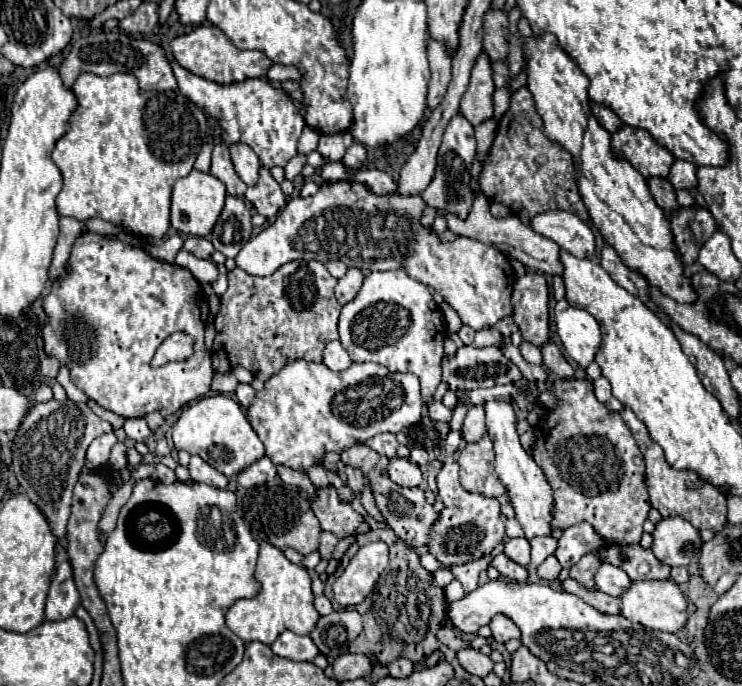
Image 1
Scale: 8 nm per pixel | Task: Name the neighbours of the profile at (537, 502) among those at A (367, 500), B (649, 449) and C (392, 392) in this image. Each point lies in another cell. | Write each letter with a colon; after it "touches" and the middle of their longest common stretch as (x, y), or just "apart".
A: apart
B: apart
C: apart

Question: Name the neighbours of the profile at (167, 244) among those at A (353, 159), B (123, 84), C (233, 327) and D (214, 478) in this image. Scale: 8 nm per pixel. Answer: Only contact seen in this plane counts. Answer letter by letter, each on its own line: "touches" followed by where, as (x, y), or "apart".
A: apart
B: touches (163, 237)
C: apart
D: apart

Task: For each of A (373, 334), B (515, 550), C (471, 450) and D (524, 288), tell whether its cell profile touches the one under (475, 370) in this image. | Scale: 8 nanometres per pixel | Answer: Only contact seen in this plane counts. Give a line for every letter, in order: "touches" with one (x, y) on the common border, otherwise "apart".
A: touches (439, 367)
B: apart
C: apart
D: apart

